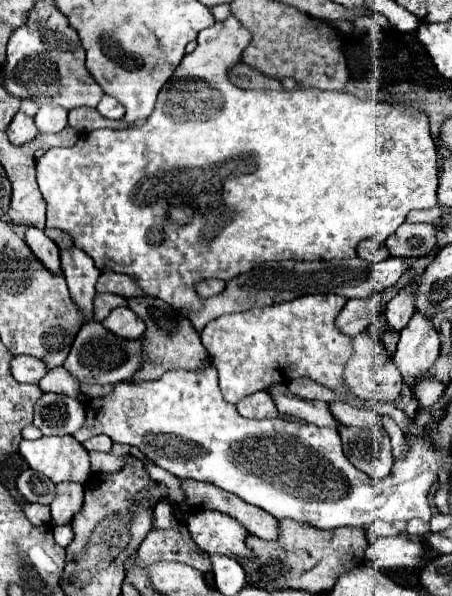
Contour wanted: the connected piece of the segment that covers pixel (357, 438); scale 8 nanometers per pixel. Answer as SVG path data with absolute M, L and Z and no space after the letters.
M348 428L340 430L344 456L372 480L384 480L392 470L392 452L390 440L384 428L368 430L368 428Z

